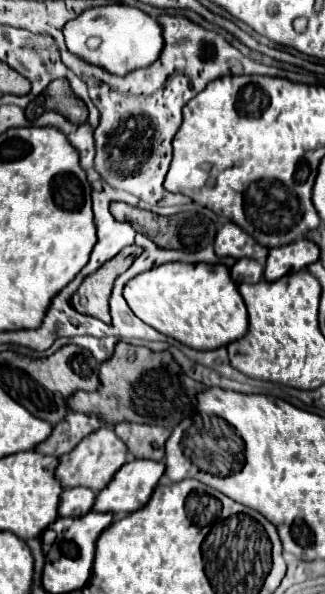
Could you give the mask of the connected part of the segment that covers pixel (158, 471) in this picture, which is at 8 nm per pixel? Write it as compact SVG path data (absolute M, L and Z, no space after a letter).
M128 461L122 465L112 481L96 493L94 511L132 513L144 507L164 473L164 463L158 461Z

